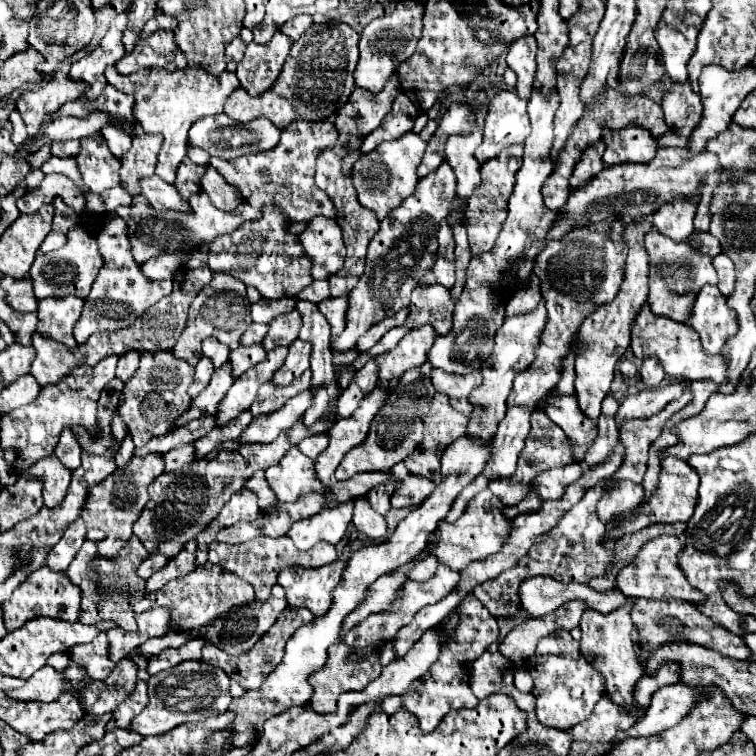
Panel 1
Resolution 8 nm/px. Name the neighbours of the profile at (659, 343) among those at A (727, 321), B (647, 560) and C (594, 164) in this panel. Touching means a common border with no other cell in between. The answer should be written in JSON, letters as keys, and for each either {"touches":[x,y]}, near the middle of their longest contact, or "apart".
{"A":{"touches":[700,340]},"B":"apart","C":"apart"}

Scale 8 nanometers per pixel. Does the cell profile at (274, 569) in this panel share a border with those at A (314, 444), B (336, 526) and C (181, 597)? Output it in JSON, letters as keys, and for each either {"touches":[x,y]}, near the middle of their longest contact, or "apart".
{"A":"apart","B":{"touches":[310,547]},"C":{"touches":[215,564]}}

